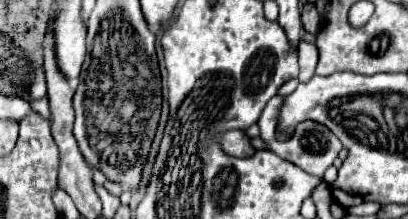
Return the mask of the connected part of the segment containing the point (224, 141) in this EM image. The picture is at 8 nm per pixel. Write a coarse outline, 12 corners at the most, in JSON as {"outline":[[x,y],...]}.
{"outline":[[225,131],[221,149],[231,157],[255,153],[243,131]]}

